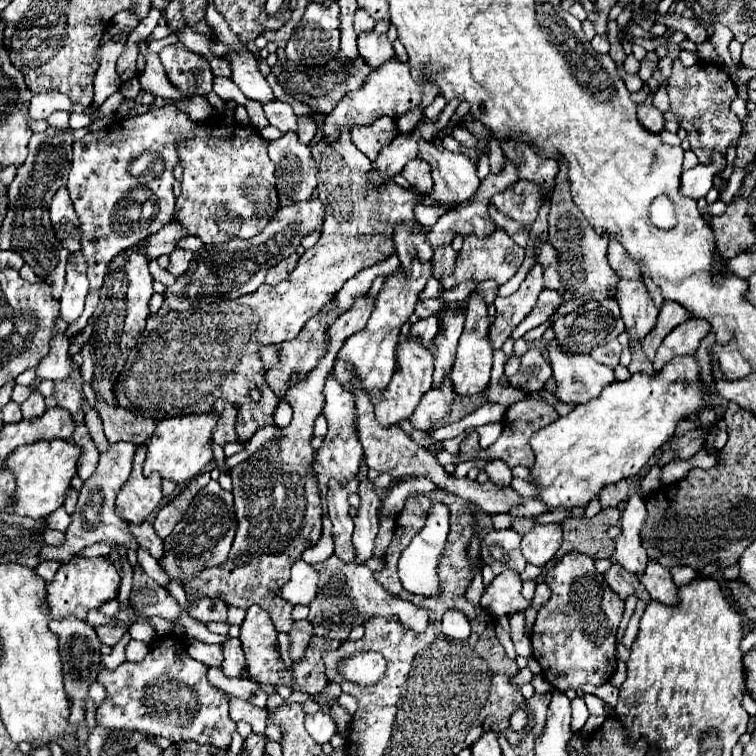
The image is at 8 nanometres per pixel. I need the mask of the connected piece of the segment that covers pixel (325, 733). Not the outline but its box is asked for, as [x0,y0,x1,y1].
[305,712,337,744]

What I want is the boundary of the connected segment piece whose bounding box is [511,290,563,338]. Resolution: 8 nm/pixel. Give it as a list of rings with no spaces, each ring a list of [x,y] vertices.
[[[543,290],[543,292],[539,294],[539,300],[537,300],[535,308],[531,310],[531,314],[513,330],[511,336],[513,336],[513,338],[519,338],[519,336],[523,336],[527,330],[531,330],[531,328],[547,322],[549,316],[551,316],[561,304],[563,304],[563,298],[561,298],[559,290]]]

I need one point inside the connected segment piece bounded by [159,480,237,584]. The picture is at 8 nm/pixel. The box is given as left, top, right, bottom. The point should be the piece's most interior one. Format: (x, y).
(203, 538)

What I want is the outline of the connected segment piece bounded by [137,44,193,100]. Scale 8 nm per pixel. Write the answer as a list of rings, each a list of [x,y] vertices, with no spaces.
[[[145,44],[141,46],[141,52],[145,54],[145,60],[147,60],[145,70],[137,76],[139,84],[141,84],[141,90],[151,92],[155,96],[161,96],[165,100],[187,100],[187,98],[193,98],[191,94],[183,94],[177,86],[171,86],[171,80],[167,78],[157,54],[149,54]]]

